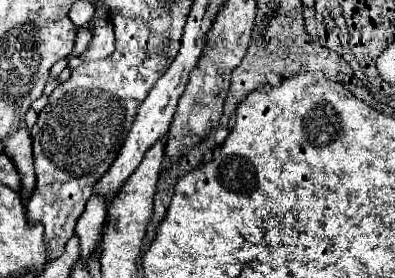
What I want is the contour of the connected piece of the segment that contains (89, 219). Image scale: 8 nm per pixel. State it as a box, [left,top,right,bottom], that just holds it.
[76,193,106,259]

